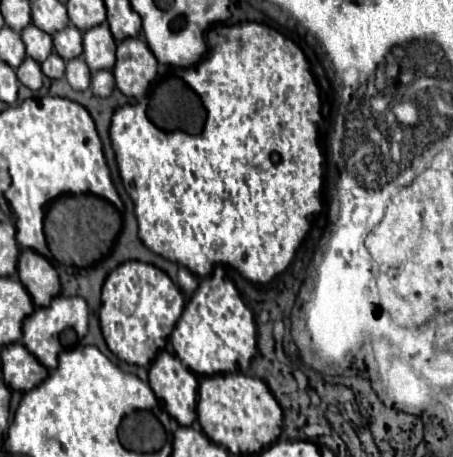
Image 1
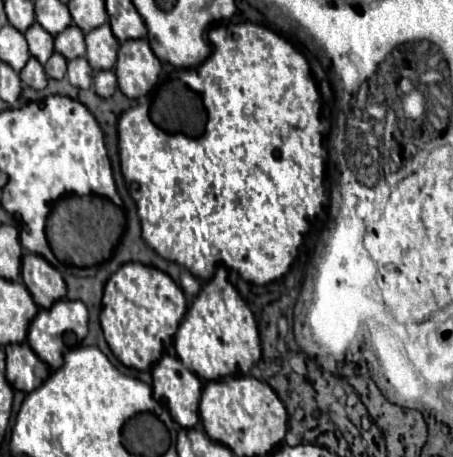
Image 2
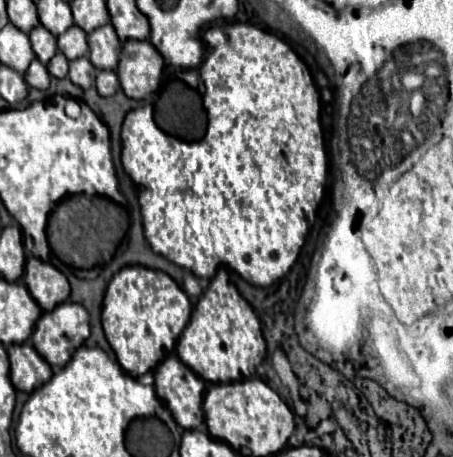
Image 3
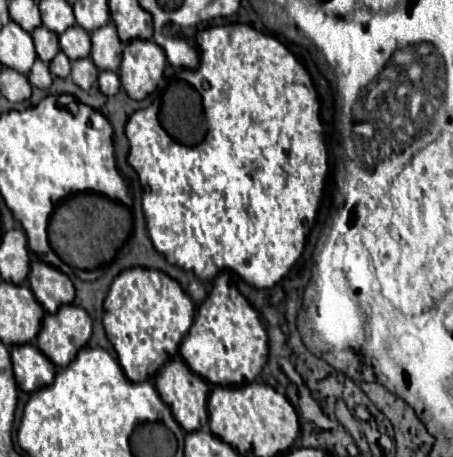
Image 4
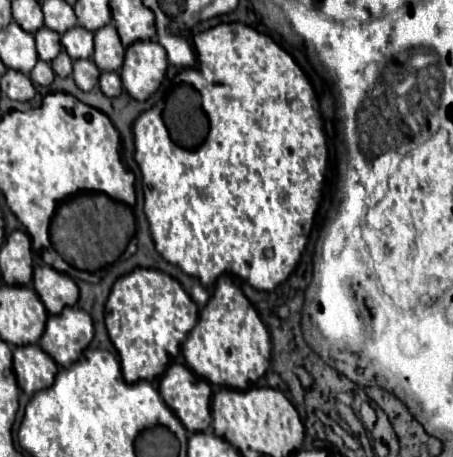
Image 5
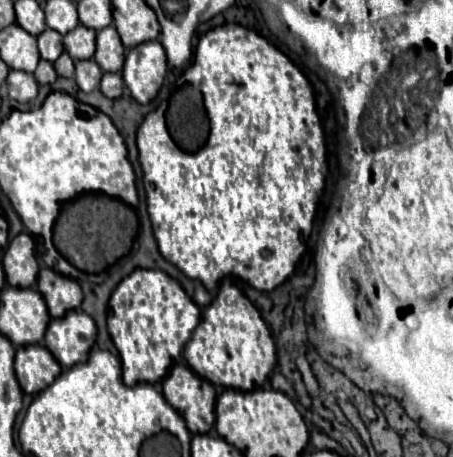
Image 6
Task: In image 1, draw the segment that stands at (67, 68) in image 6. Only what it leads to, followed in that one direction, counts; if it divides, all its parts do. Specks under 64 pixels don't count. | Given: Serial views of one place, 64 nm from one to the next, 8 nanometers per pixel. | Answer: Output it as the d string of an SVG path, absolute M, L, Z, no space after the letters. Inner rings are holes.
M52 52L40 66L42 66L42 72L44 72L48 78L52 78L52 80L64 76L64 68L66 68L64 60L62 60L56 52Z

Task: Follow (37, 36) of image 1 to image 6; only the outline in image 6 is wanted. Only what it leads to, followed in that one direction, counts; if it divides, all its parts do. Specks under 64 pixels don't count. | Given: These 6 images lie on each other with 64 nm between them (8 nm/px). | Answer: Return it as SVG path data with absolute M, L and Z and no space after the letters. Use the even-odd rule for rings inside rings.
M46 28L42 34L38 34L38 50L40 56L48 62L54 62L62 52L62 34L54 32L52 28Z

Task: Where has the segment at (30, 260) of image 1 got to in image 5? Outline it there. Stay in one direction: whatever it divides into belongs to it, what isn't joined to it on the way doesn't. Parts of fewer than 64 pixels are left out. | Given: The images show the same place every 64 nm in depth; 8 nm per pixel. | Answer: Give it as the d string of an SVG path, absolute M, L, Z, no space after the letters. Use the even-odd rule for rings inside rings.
M50 266L34 268L32 286L48 314L58 314L62 312L62 308L74 306L78 302L78 286L74 284L74 280Z

